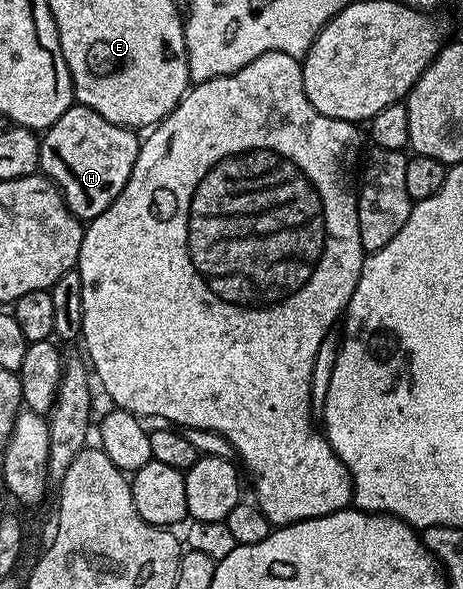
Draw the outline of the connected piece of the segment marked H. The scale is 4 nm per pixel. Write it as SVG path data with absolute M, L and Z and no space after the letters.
M75 103L41 134L38 164L45 177L62 193L71 215L89 223L124 191L136 163L139 144L140 137L135 130L108 123L104 115L96 115L96 111Z

